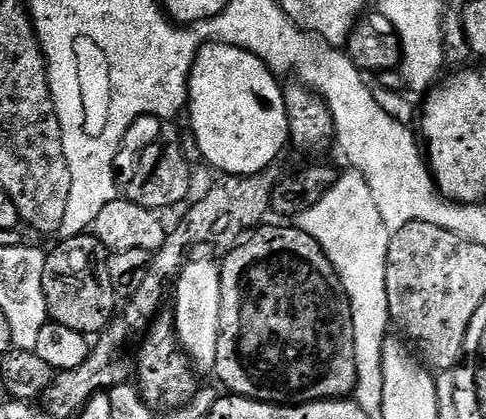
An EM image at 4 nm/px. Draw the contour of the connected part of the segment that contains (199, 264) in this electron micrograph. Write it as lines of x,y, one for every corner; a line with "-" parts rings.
186,260
181,268
181,274
177,276
175,290
177,294
173,297
173,326
177,330
178,342
187,354
194,370
198,374
212,374
217,368
217,352
219,351
219,331
221,330
221,308
223,299
221,298
221,265
213,261
193,261

